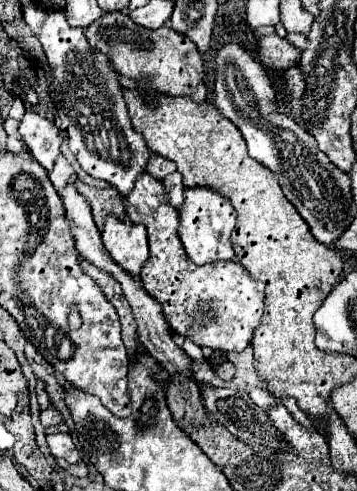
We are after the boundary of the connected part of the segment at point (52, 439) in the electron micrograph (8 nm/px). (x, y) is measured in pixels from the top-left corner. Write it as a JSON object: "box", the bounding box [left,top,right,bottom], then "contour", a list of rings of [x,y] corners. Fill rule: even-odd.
{"box":[48,433,80,463],"contour":[[[70,433],[48,435],[48,447],[50,447],[50,453],[56,459],[66,459],[68,463],[78,463],[80,461],[80,453],[78,453]]]}

